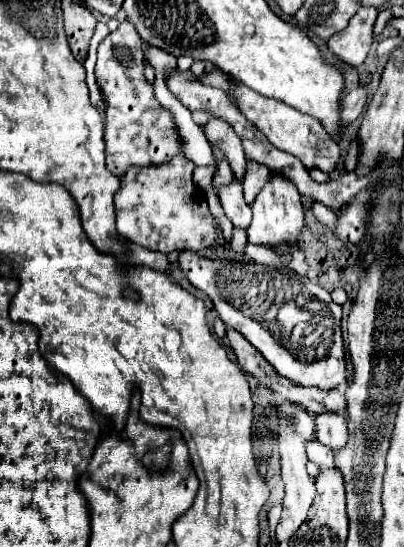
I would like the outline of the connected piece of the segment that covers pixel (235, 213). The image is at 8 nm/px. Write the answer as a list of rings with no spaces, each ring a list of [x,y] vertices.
[[[234,179],[228,187],[222,187],[222,189],[220,189],[220,203],[222,203],[222,209],[224,209],[226,217],[232,221],[234,227],[246,229],[246,227],[250,225],[252,209],[250,209],[250,205],[244,201],[242,185],[238,185],[236,179]]]

